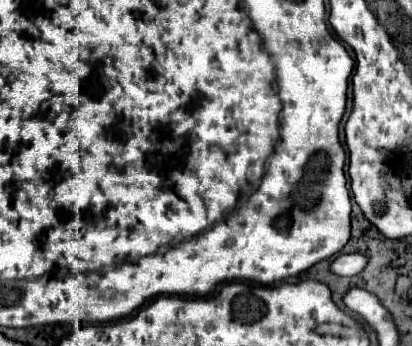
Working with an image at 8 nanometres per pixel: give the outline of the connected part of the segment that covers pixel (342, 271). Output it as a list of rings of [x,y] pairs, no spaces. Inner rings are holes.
[[[358,252],[342,254],[332,262],[330,270],[338,276],[354,276],[354,274],[360,274],[366,268],[366,264],[368,264],[368,258],[364,254],[358,254]]]

